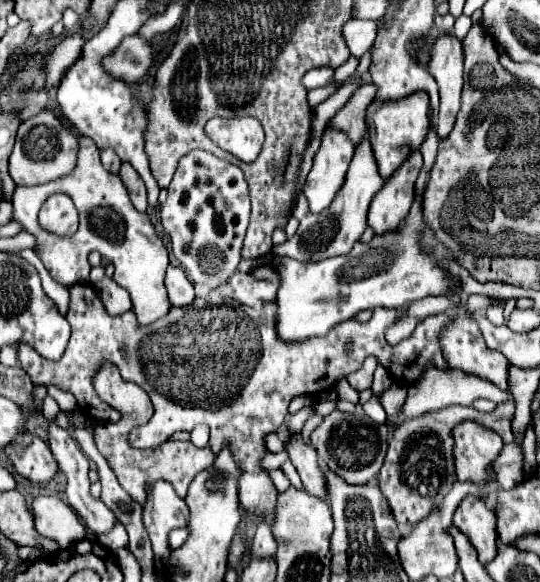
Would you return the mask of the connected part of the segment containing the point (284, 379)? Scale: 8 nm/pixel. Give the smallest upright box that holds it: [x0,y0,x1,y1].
[20,267,452,525]

